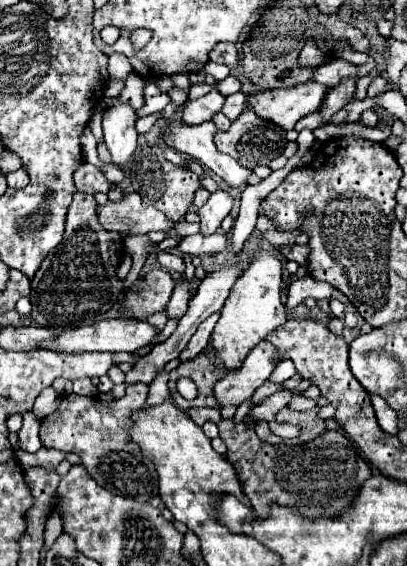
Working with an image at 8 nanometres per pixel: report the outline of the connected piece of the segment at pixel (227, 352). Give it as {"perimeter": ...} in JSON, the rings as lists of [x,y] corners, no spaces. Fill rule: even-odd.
{"perimeter":[[[266,247],[262,255],[252,261],[252,265],[238,277],[236,285],[230,291],[230,297],[220,311],[220,319],[210,335],[210,345],[216,357],[222,361],[226,371],[238,371],[246,359],[246,355],[268,335],[274,327],[284,325],[286,311],[280,301],[280,287],[282,287],[282,259],[274,257],[276,251]]]}

